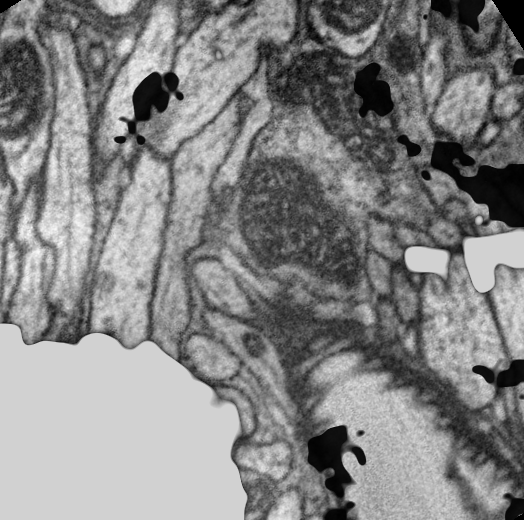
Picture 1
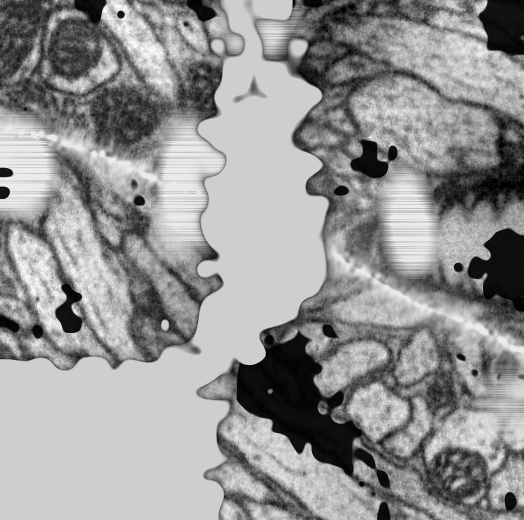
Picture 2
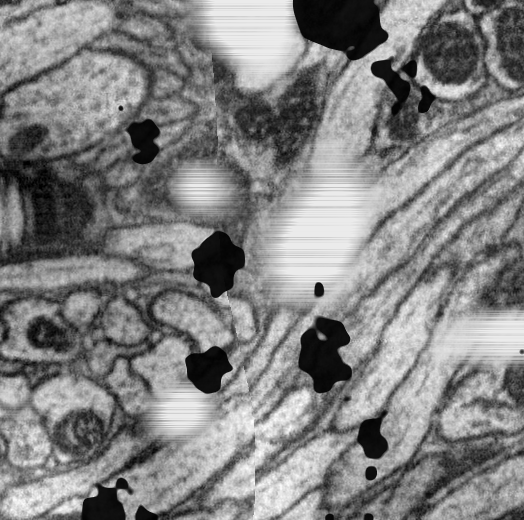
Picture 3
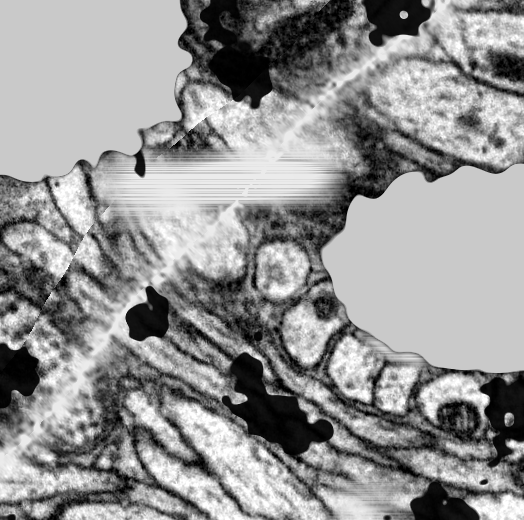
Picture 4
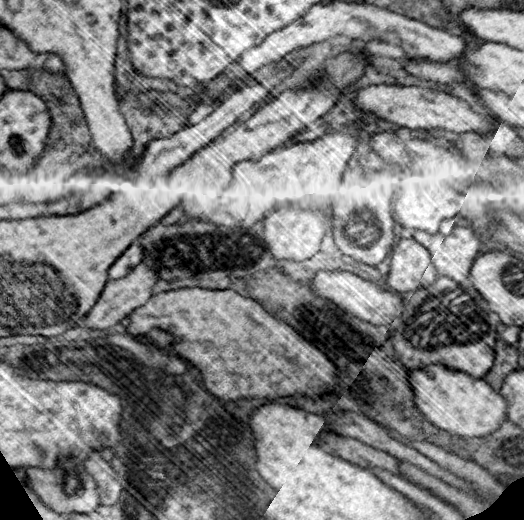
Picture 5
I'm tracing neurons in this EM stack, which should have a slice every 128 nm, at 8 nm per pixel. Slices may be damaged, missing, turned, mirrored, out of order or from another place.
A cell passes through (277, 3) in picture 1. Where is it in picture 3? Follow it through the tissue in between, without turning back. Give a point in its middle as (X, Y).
(407, 335)

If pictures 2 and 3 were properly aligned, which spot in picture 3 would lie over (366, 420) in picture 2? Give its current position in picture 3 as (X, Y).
(168, 379)

